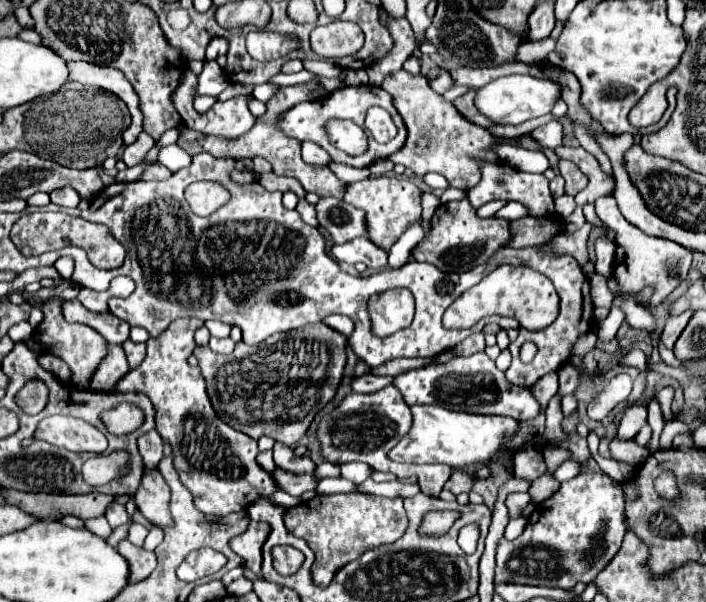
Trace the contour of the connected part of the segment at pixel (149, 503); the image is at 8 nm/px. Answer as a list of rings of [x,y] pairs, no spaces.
[[[144,468],[144,478],[140,490],[136,492],[136,506],[144,518],[156,526],[164,528],[174,524],[170,514],[170,488],[156,468]]]

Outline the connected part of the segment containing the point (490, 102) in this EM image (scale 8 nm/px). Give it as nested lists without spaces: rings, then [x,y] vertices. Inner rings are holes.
[[[506,76],[498,78],[476,92],[476,106],[498,124],[522,124],[526,120],[544,116],[552,110],[554,102],[560,98],[560,84],[548,78],[532,78],[532,76]]]

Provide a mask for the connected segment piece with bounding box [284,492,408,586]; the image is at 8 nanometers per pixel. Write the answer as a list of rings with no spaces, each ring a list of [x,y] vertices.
[[[326,494],[316,496],[320,504],[310,508],[308,502],[290,508],[286,512],[286,528],[308,542],[314,550],[316,560],[312,566],[312,576],[320,586],[326,586],[332,576],[348,562],[356,560],[362,552],[372,550],[382,544],[392,544],[404,536],[408,528],[408,518],[402,506],[402,500],[390,500],[374,494]]]

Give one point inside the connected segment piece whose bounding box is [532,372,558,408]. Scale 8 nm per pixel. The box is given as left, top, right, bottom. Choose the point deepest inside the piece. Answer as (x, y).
(545, 388)

